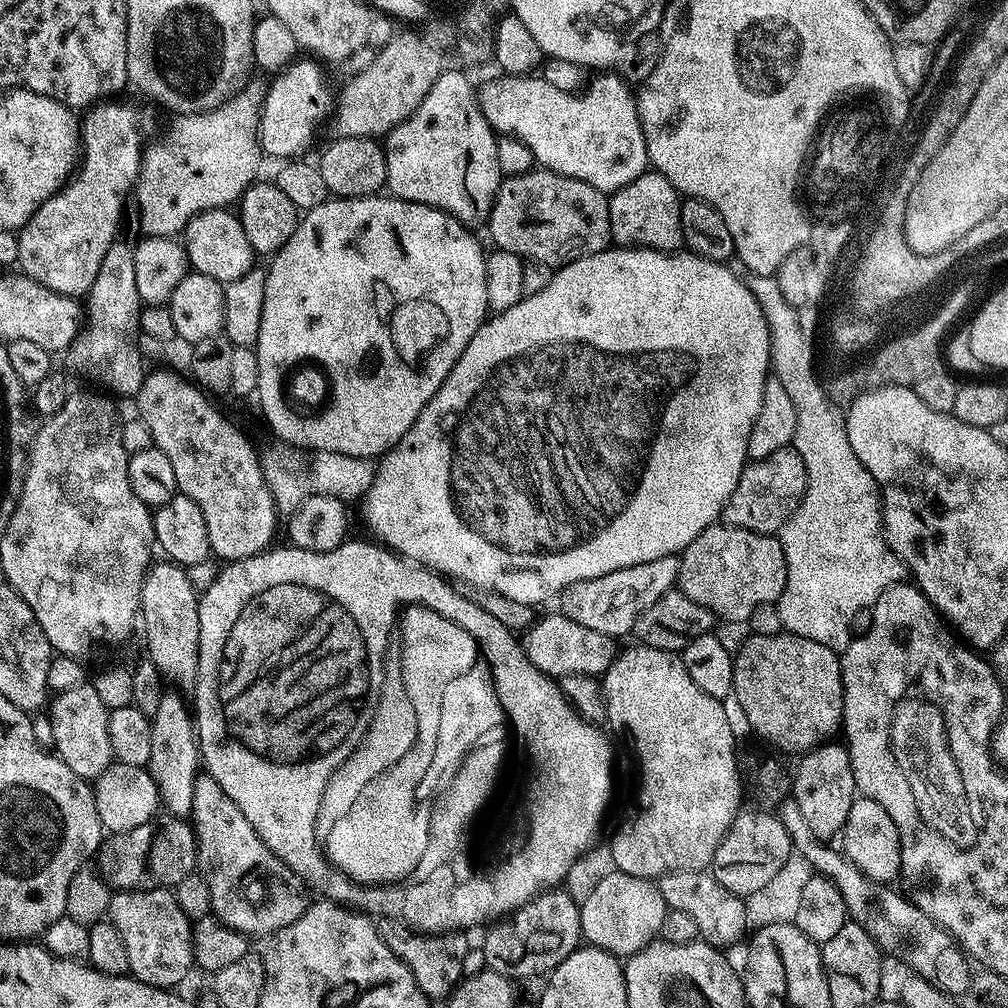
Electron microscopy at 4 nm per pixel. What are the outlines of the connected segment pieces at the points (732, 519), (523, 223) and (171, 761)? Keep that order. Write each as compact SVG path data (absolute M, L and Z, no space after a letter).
M795 447L779 448L764 460L745 464L738 478L738 486L734 486L734 494L730 494L726 502L723 519L736 528L745 528L751 532L779 533L785 522L795 514L807 485L806 466Z
M547 170L501 179L487 228L499 251L513 252L528 262L548 264L553 270L604 251L612 238L608 196L586 182Z
M165 690L162 702L158 702L158 711L151 716L150 758L146 765L154 778L156 788L165 809L169 808L176 818L188 818L192 815L194 802L194 782L202 772L200 759L200 741L196 734L194 712L183 700L179 691Z

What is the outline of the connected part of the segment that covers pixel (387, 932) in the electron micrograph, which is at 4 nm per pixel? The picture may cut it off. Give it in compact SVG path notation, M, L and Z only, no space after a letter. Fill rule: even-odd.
M385 916L375 921L378 934L386 946L390 946L390 954L394 954L414 974L414 982L418 982L418 990L428 996L429 1001L443 1001L452 995L461 980L465 979L464 963L470 947L463 931L434 932L425 934L408 928L402 922L391 920Z

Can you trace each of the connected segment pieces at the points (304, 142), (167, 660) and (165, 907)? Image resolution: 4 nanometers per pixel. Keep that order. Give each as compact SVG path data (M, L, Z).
M303 58L293 60L283 72L273 79L276 81L268 84L264 109L260 115L260 147L267 155L269 152L272 156L284 156L280 158L296 158L304 154L316 136L315 130L308 125L308 120L316 124L328 112L327 106L324 105L328 100L328 84L324 81L323 70L319 68L321 65L315 59L312 60L303 60Z
M171 562L164 564L153 563L144 573L144 581L140 587L139 619L144 624L144 644L148 647L147 659L153 660L158 666L160 675L171 678L178 684L179 689L195 689L196 675L198 674L198 662L200 661L200 601L198 588L192 585L192 580L187 571L181 565Z
M167 888L145 892L116 890L108 907L107 923L116 927L130 957L129 973L143 984L155 988L179 989L179 984L194 972L196 958L192 945L193 921L178 906L175 895Z

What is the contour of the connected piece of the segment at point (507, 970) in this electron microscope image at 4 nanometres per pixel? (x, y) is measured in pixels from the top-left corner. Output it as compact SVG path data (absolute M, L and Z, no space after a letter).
M545 890L529 904L523 904L507 918L501 918L487 929L482 947L484 962L491 971L513 982L527 976L547 977L571 952L581 947L580 904L568 892Z

